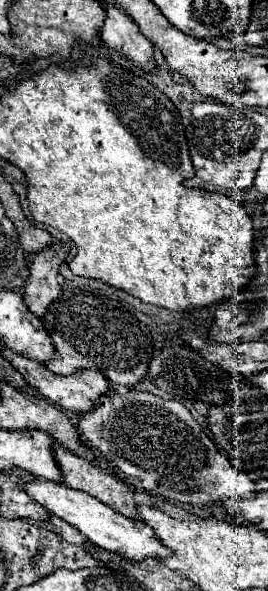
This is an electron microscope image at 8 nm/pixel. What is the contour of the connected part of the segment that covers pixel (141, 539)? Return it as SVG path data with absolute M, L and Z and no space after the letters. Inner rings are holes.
M34 479L26 485L26 493L38 501L42 507L46 507L52 515L64 519L72 527L76 527L80 533L84 533L94 545L114 551L130 561L144 561L144 559L164 559L170 555L170 549L164 547L164 543L154 535L154 529L142 521L132 521L124 517L122 513L116 513L102 501L94 499L92 495L84 491L74 491L66 485L58 485L44 479Z

